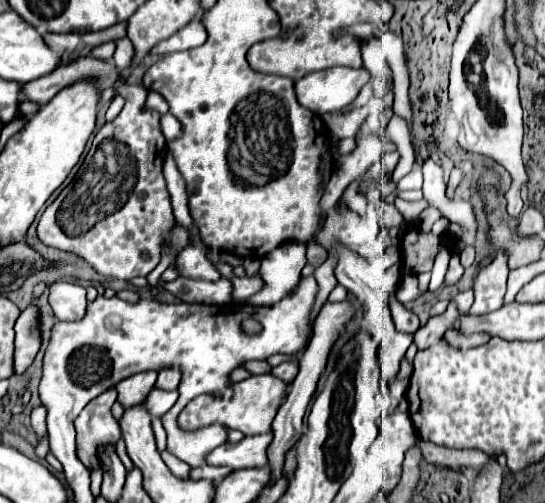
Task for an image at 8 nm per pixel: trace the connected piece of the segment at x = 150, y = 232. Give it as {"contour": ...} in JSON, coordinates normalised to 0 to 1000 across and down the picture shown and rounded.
{"contour":[[[169,111],[143,115],[132,127],[103,135],[99,143],[92,143],[92,151],[77,151],[70,159],[59,159],[55,167],[44,167],[40,187],[51,199],[84,207],[114,175],[139,167],[147,159],[169,159],[183,179],[209,175],[213,183],[220,183],[220,191],[231,199],[231,207],[228,207],[224,223],[209,235],[209,243],[194,243],[180,258],[180,266],[169,278],[169,294],[158,306],[154,330],[147,330],[136,362],[125,366],[117,374],[117,382],[110,382],[106,394],[81,417],[73,445],[70,445],[70,469],[88,489],[125,497],[125,501],[150,509],[187,549],[206,549],[206,553],[220,553],[220,557],[272,549],[294,521],[297,465],[316,457],[316,449],[323,445],[316,410],[312,410],[312,386],[305,378],[305,362],[297,350],[297,326],[301,326],[301,310],[305,310],[305,274],[297,270],[294,250],[290,250],[294,223],[264,215],[268,191],[272,191],[272,179],[264,171],[231,167],[228,159],[220,159],[220,147],[213,143],[213,131],[206,123],[191,123],[191,119],[180,119]]]}

